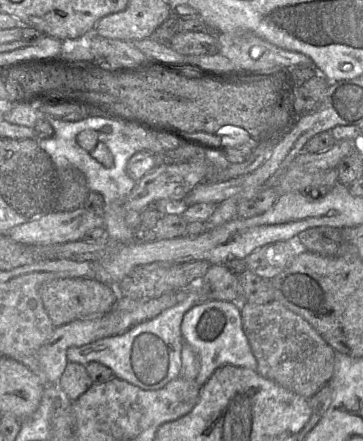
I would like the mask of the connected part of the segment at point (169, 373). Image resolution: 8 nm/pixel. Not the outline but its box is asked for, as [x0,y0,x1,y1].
[66,299,202,390]

